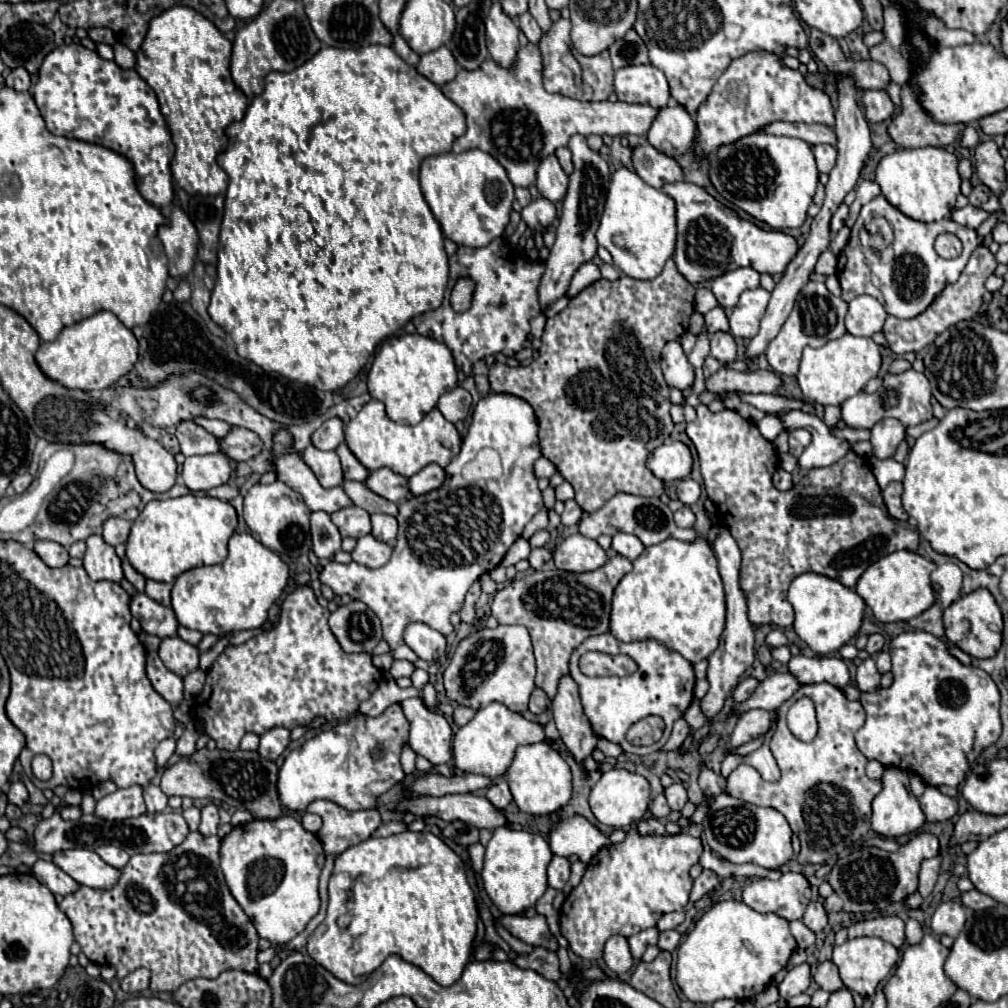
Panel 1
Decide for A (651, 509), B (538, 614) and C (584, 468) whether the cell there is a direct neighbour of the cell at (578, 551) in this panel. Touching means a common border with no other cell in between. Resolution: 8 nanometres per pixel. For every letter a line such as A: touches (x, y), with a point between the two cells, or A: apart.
A: touches (585, 535)
B: touches (579, 572)
C: apart

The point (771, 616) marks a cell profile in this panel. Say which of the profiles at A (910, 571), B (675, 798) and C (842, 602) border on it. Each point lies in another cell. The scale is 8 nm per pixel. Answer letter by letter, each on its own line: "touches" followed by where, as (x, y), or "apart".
A: touches (879, 559)
B: apart
C: touches (817, 573)

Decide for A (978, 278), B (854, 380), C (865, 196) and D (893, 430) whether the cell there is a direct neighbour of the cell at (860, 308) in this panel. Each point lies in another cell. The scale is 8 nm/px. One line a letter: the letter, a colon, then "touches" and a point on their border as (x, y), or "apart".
A: touches (883, 322)
B: touches (857, 335)
C: apart
D: apart

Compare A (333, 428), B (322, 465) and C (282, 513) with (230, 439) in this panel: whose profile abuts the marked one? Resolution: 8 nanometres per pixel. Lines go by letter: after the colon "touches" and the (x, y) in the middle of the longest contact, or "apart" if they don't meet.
A: apart
B: apart
C: apart

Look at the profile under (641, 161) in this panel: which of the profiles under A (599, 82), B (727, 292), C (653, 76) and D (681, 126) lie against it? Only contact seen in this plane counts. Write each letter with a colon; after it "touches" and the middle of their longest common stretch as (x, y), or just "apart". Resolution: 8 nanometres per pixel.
A: apart
B: apart
C: apart
D: touches (658, 149)

